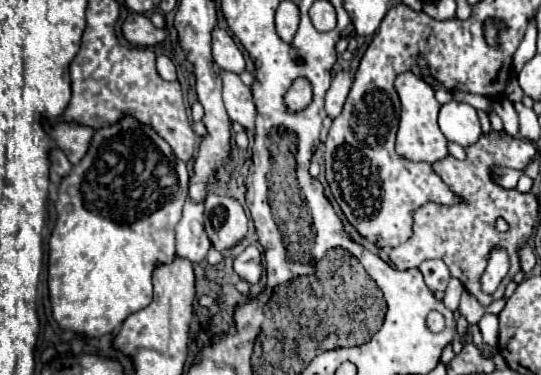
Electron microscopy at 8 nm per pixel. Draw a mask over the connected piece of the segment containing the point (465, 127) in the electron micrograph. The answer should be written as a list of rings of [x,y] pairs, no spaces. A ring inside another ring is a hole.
[[[450,101],[442,105],[438,115],[438,125],[448,141],[458,143],[462,147],[470,147],[482,137],[478,113],[468,103]]]

